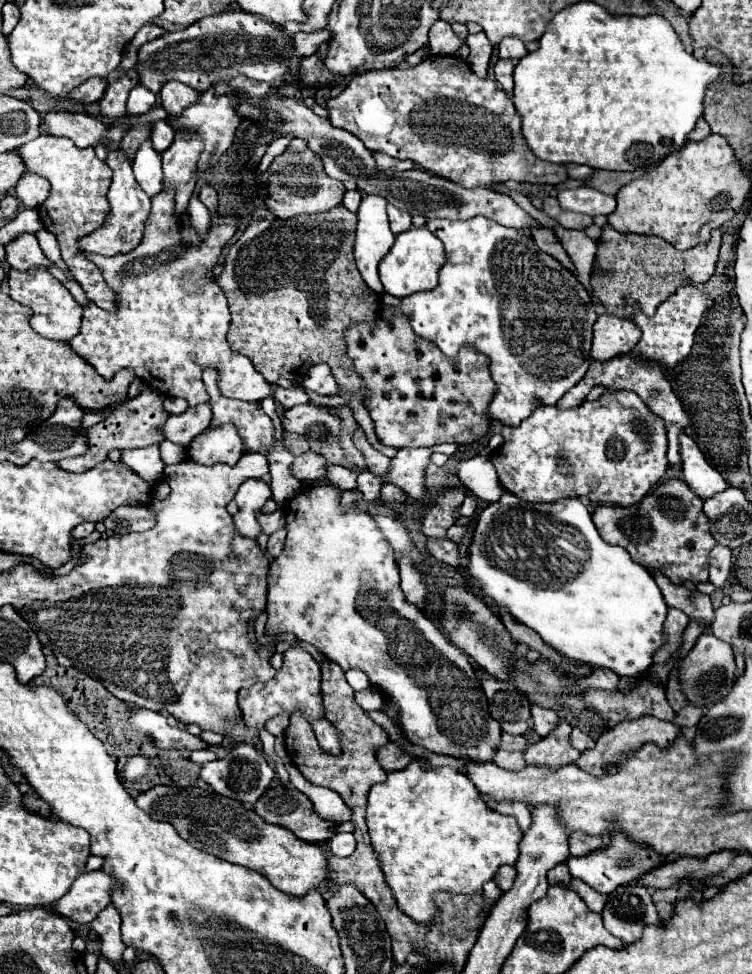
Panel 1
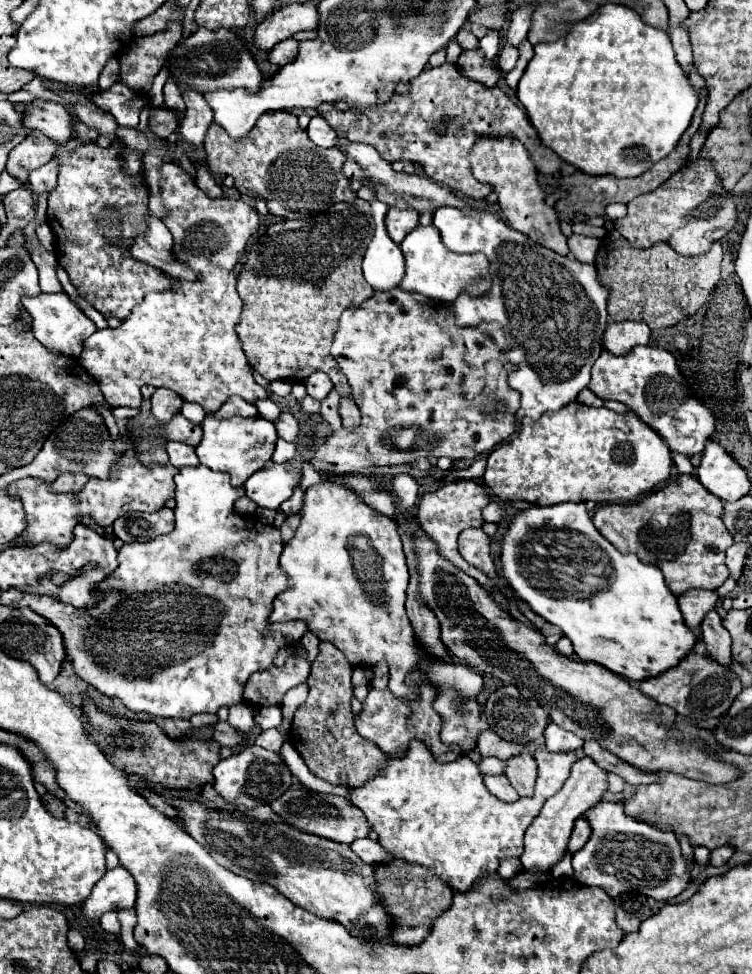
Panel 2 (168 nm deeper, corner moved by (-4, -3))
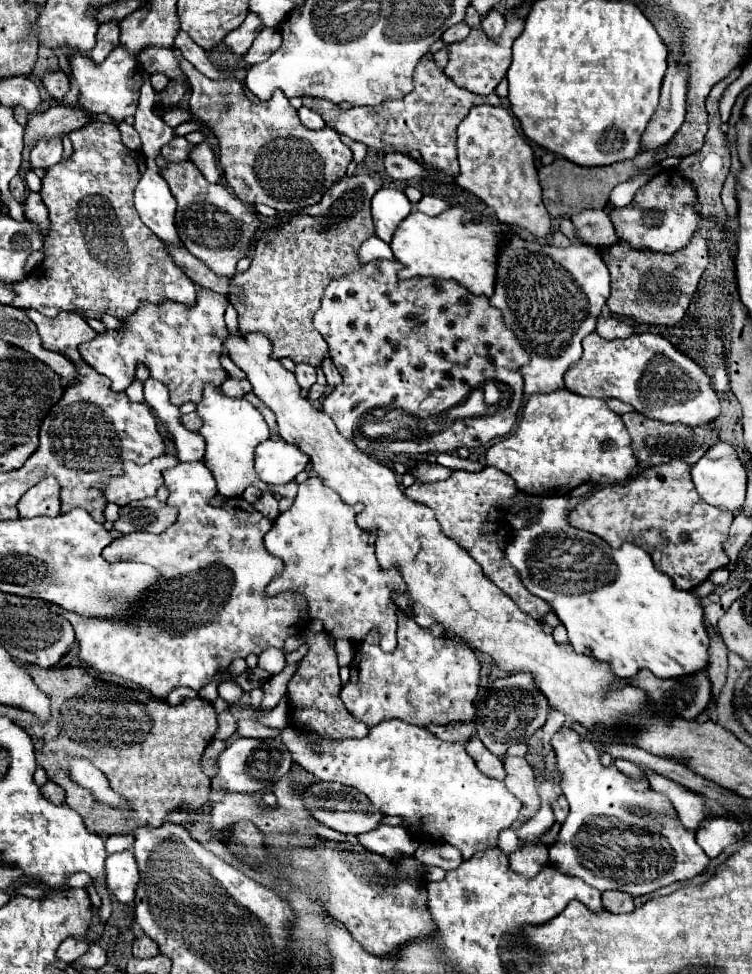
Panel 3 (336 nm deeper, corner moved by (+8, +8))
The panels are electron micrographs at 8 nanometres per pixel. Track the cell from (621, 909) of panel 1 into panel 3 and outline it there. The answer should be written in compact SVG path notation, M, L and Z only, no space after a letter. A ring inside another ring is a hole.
M603 891L603 905L611 913L631 913L635 909L633 897L623 891Z

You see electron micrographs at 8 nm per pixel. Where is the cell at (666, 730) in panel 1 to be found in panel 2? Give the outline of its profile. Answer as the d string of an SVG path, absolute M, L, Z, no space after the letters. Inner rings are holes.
M589 756L579 758L573 764L571 776L563 784L563 788L555 796L547 798L547 802L543 804L539 816L527 828L527 832L525 832L525 850L521 854L523 868L525 870L547 872L553 864L557 864L565 856L567 842L569 842L575 820L581 818L587 808L595 806L603 798L605 792L607 792L607 772L601 770Z

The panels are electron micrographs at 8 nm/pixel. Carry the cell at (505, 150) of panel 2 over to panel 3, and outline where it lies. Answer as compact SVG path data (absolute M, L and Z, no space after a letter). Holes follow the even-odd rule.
M477 105L457 127L457 153L461 173L455 183L479 197L499 221L545 239L551 231L551 217L541 199L533 151L519 135L511 113L503 107Z

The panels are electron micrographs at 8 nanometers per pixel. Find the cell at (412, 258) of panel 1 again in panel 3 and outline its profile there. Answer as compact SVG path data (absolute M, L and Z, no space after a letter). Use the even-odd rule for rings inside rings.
M455 207L439 217L429 217L421 211L413 211L397 227L391 251L403 265L397 273L401 279L411 277L435 277L455 279L463 287L471 287L475 295L491 295L495 283L495 225L491 221L475 221L475 225L459 225L461 207Z

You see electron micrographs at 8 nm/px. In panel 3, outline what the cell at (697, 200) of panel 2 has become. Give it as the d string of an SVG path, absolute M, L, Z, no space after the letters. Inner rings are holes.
M663 169L635 193L635 199L629 205L613 207L609 217L619 239L625 239L631 247L675 253L677 249L687 247L693 233L699 229L701 217L695 211L695 205L697 193L693 183L681 177L675 169Z

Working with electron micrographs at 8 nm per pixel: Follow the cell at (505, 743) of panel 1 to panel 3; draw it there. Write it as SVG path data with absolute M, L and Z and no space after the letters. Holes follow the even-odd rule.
M467 723L467 725L445 725L445 727L435 727L429 729L433 735L437 735L443 741L461 741L467 743L469 739L475 737L475 725Z

